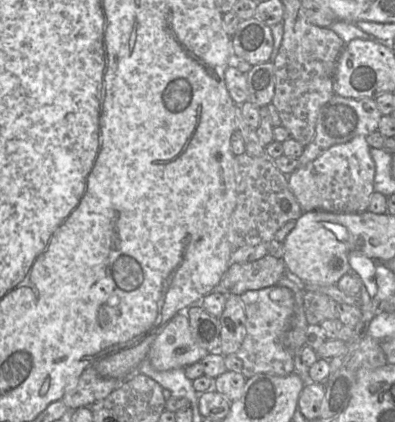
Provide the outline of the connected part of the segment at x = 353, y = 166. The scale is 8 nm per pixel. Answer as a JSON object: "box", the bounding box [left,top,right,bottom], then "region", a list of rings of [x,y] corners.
{"box":[288,136,375,213],"region":[[[357,136],[352,140],[333,145],[315,160],[297,168],[288,175],[288,185],[303,212],[324,211],[330,213],[361,213],[368,209],[374,191],[375,163],[370,155],[366,138]]]}

